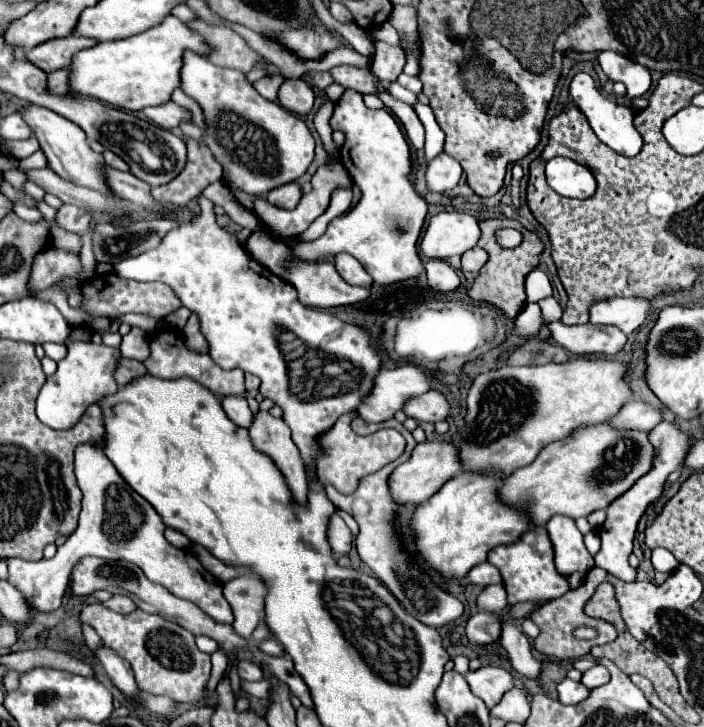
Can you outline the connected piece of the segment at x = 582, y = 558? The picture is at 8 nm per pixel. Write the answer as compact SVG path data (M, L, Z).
M553 517L545 525L555 551L555 565L561 575L573 575L577 571L585 573L595 563L591 553L583 545L583 535L569 517Z

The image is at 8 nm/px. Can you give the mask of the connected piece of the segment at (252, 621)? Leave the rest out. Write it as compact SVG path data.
M251 575L237 577L223 585L223 595L227 597L227 601L235 611L233 629L241 637L251 637L253 629L257 627L263 613L261 597L267 595L265 591L267 591L267 583Z

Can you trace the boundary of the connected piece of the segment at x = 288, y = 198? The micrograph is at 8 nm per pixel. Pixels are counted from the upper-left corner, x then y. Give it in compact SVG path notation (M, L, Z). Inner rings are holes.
M293 181L293 183L289 183L289 185L283 185L283 187L279 187L279 189L273 189L273 191L269 193L269 201L271 201L273 205L281 207L281 209L295 209L297 203L299 203L299 199L301 199L301 195L303 195L303 193L301 193L299 183Z

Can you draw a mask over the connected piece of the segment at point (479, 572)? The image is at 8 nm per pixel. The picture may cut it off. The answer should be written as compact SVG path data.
M483 561L479 563L477 567L473 567L467 577L465 577L467 583L471 585L481 585L481 587L487 587L487 585L497 585L501 583L501 575L497 573L497 569L493 565L489 565L489 561Z

